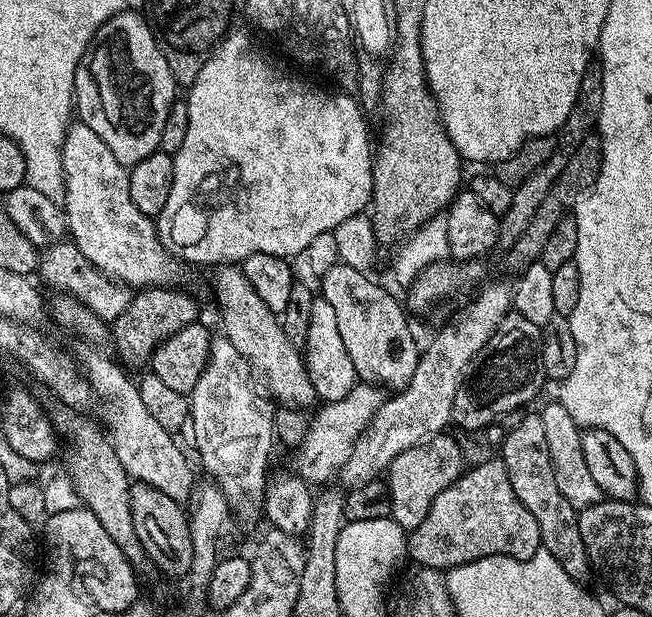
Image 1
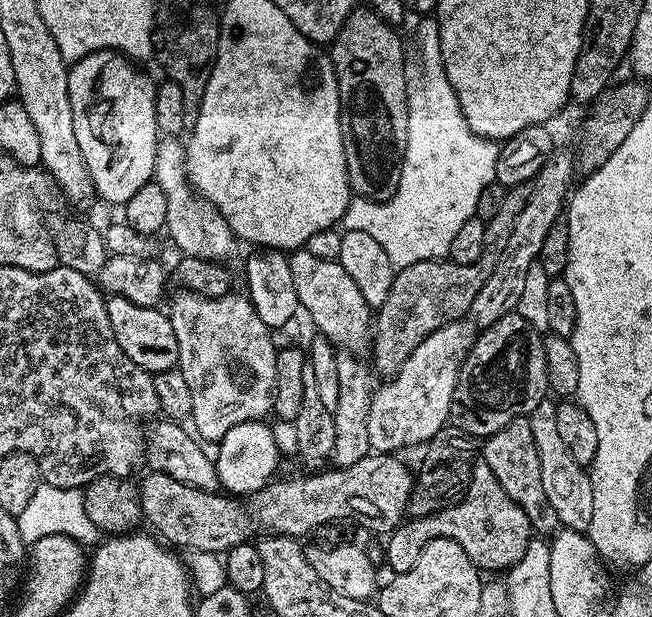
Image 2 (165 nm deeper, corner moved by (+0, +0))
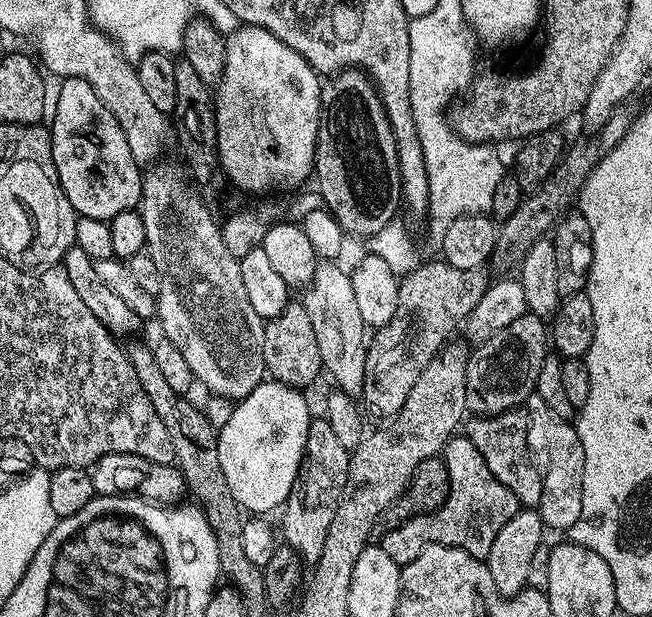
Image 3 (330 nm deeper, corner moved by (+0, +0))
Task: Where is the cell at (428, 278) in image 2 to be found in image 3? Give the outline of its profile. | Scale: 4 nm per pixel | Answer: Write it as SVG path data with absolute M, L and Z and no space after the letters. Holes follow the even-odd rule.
M435 258L429 264L417 263L410 272L403 273L398 290L398 310L386 326L375 329L367 341L366 378L363 403L368 403L369 413L377 412L383 418L391 418L406 406L418 374L434 359L440 349L449 343L452 331L459 329L469 314L478 306L482 294L486 294L490 277L484 268L458 270Z

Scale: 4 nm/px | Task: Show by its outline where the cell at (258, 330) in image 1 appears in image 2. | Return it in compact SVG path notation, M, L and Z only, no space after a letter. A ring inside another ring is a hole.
M164 138L156 146L154 158L154 182L162 186L166 194L166 232L181 248L183 255L197 256L206 261L229 263L238 254L240 242L229 228L225 216L208 200L205 200L188 181L184 165L185 145L176 138Z

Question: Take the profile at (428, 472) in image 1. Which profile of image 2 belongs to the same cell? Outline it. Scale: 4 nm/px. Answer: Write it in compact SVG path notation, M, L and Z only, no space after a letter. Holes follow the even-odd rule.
M369 454L363 456L358 462L354 462L354 466L346 466L345 468L338 468L335 466L329 467L327 470L316 470L311 474L304 474L308 476L300 476L297 480L280 480L281 478L273 479L271 482L265 483L264 487L259 488L256 492L252 492L249 496L243 498L233 498L228 494L221 494L217 492L207 492L206 490L198 490L194 486L186 486L186 482L178 482L178 478L170 478L170 474L162 474L161 472L149 471L148 477L144 481L139 481L138 487L140 489L140 505L144 511L143 519L148 520L148 524L153 533L161 541L167 542L169 545L175 546L177 549L188 548L192 552L214 552L217 554L227 553L228 549L238 546L239 544L246 544L255 541L257 537L264 534L271 534L274 536L291 536L295 538L303 538L307 532L323 529L324 525L333 522L351 522L361 529L369 528L372 532L381 532L387 534L395 530L400 524L405 523L408 516L408 503L410 502L410 494L412 493L412 485L414 483L413 469L408 469L406 465L400 461L401 457L396 454Z

